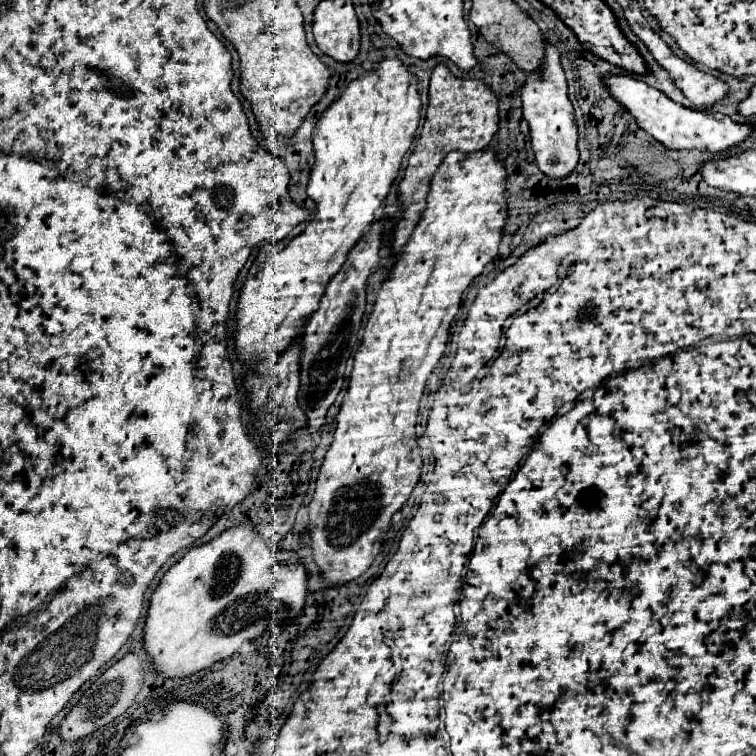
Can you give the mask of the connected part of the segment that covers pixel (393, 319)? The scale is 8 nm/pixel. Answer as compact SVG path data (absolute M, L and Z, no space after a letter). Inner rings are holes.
M451 151L431 181L427 209L421 215L419 225L413 229L413 235L403 247L397 265L377 293L363 341L355 353L355 365L349 375L349 389L337 415L335 439L325 453L315 495L309 503L313 557L319 569L325 573L327 585L349 583L369 569L381 549L381 539L389 529L391 515L401 509L401 505L409 499L415 483L419 481L423 467L415 441L419 399L423 395L425 381L445 353L449 327L461 305L463 291L497 255L507 219L505 189L507 171L497 151Z

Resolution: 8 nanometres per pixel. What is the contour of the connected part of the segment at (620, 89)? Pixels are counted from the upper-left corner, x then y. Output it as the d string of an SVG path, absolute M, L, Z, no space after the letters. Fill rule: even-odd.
M605 75L603 81L611 89L613 97L635 117L637 125L669 149L677 149L677 151L697 149L697 151L707 151L707 153L723 153L743 143L755 131L755 125L735 123L723 113L701 113L701 111L687 109L671 101L665 93L629 75Z

